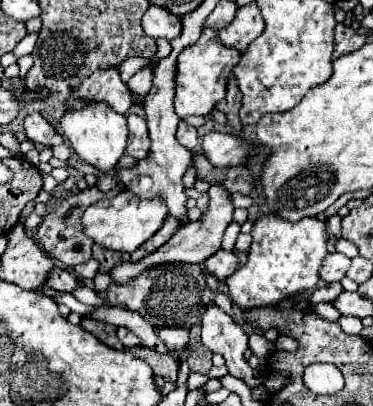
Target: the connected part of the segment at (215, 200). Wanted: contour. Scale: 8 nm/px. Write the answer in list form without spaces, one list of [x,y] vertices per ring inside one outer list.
[[[211,185],[209,189],[209,211],[195,223],[185,225],[183,229],[177,229],[177,233],[165,243],[161,245],[157,251],[145,255],[143,259],[135,261],[135,263],[119,263],[109,271],[109,277],[113,283],[117,285],[127,285],[131,283],[137,275],[157,267],[157,265],[167,265],[167,263],[203,263],[207,257],[211,257],[211,253],[219,251],[221,247],[221,237],[223,231],[227,229],[227,225],[233,221],[233,205],[229,201],[229,193],[221,187],[221,185]]]

